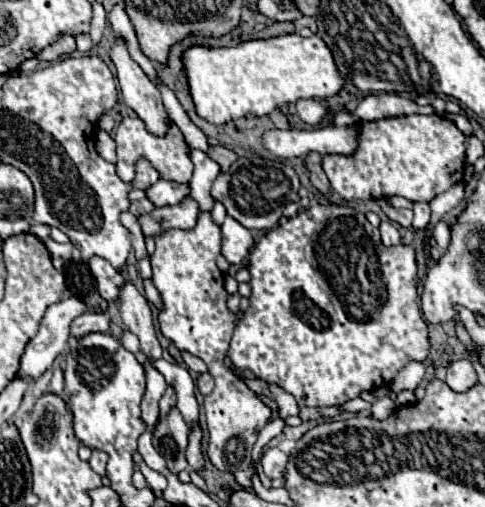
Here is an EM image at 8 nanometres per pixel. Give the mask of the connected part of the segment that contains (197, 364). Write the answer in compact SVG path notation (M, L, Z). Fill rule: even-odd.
M182 353L182 359L184 359L184 363L188 365L188 369L192 369L192 371L196 371L196 373L206 373L206 371L208 371L206 363L204 363L202 359L190 355L190 353Z

